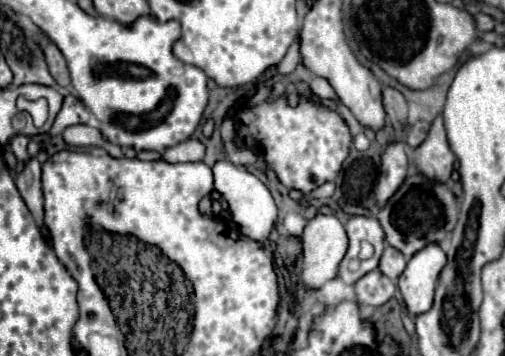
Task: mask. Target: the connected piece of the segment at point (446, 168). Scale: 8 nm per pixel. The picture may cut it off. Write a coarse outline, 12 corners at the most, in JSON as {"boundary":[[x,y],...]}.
{"boundary":[[442,115],[414,153],[426,177],[450,179],[456,157],[446,141]]}

